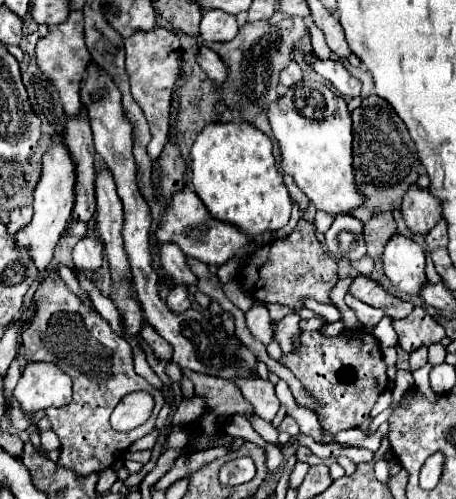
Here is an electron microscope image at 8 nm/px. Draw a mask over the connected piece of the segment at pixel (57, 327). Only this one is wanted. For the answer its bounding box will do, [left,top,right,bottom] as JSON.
[23,271,165,477]

